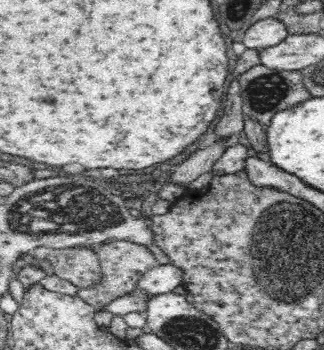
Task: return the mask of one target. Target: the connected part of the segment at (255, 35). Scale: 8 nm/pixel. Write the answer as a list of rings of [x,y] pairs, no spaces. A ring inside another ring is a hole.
[[[261,19],[245,31],[242,43],[249,49],[262,50],[282,43],[289,35],[285,24],[279,19]]]

